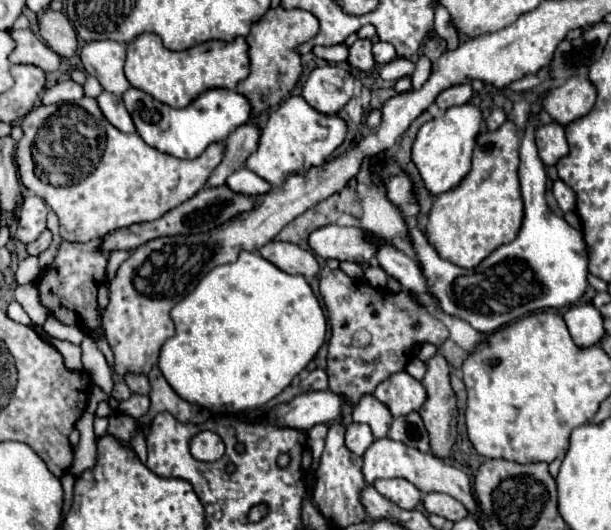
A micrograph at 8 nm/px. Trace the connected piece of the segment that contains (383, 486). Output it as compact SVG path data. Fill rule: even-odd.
M402 478L376 480L374 488L378 488L378 492L382 492L382 496L386 496L388 500L392 500L394 504L398 504L404 510L412 510L422 500L422 492L414 484L410 484L408 480L402 480Z

